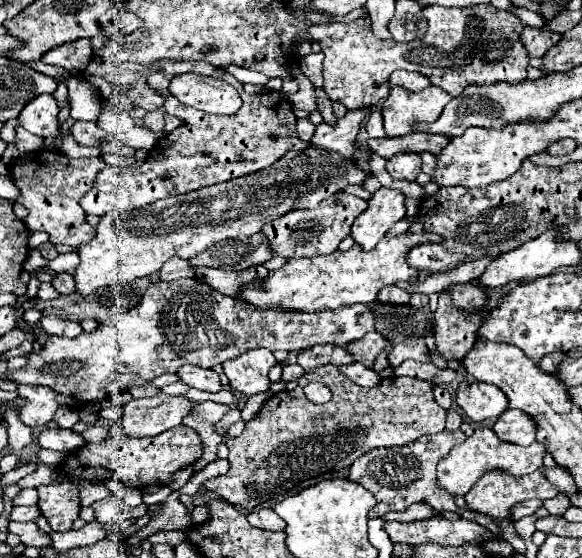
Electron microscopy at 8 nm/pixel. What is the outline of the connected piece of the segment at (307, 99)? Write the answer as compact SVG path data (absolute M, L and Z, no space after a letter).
M300 72L300 76L296 76L296 82L298 82L298 86L300 86L300 90L296 92L296 94L292 94L290 96L290 102L292 102L292 106L294 108L298 108L298 110L310 110L310 112L314 112L314 108L316 108L316 100L314 100L314 86L312 86L312 82Z

